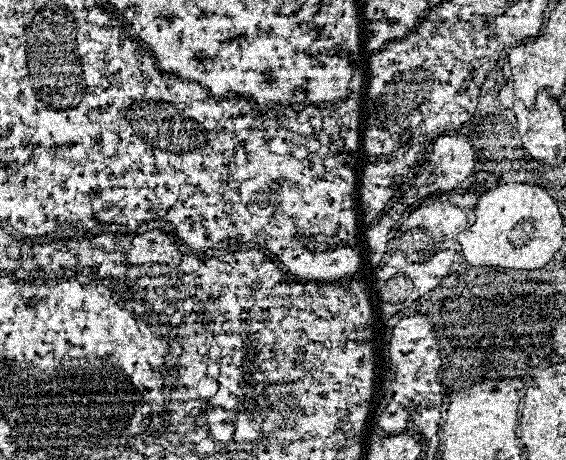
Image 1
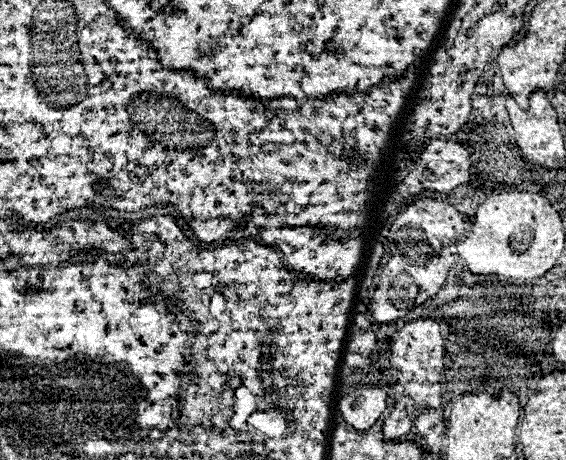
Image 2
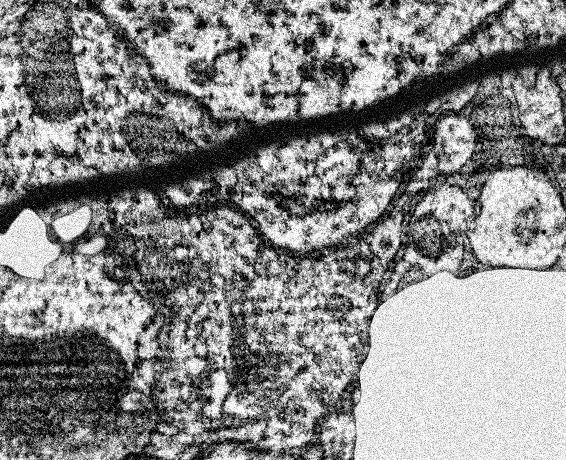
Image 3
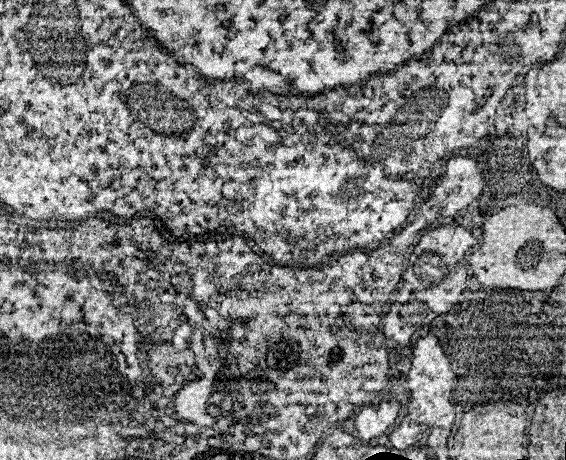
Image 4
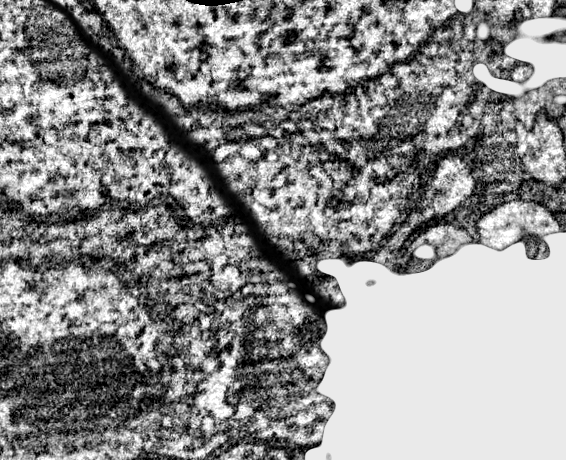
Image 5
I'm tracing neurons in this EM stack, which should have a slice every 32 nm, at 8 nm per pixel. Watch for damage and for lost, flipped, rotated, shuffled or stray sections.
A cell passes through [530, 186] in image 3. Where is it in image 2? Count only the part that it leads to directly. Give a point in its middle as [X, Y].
[517, 235]

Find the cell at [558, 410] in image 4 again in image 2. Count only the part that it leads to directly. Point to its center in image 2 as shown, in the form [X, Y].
[558, 440]

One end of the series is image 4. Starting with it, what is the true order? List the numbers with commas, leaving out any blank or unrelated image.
4, 5, 1, 3, 2

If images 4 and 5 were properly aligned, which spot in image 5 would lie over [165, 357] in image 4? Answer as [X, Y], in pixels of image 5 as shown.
[181, 351]

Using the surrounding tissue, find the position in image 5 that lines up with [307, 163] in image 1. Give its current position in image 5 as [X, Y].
[280, 166]

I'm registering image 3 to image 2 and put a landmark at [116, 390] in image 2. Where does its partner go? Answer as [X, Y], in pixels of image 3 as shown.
[102, 374]

